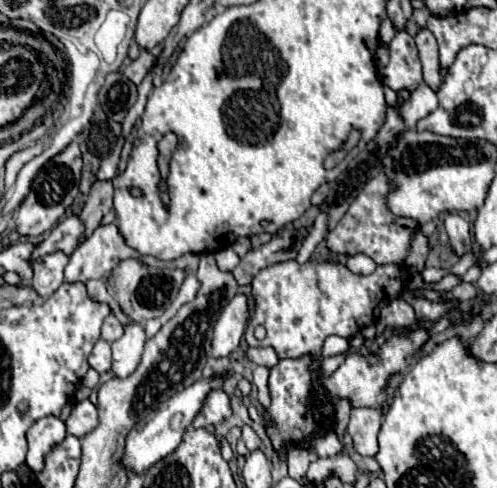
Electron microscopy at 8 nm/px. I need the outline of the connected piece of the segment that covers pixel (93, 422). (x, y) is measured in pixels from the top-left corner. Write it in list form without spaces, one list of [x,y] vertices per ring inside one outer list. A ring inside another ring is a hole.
[[[81,400],[73,406],[71,416],[67,418],[67,432],[81,438],[85,434],[89,434],[95,426],[97,426],[97,408],[91,404],[91,400]]]

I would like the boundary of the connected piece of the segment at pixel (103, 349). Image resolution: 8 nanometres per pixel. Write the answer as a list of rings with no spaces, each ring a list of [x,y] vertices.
[[[97,340],[97,344],[93,346],[91,354],[89,354],[89,364],[93,370],[107,372],[111,368],[111,346],[105,340]]]

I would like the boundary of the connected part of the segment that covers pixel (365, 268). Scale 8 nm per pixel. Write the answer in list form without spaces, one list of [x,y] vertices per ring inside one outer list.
[[[357,254],[357,256],[347,256],[347,268],[355,274],[371,274],[377,268],[377,264],[369,256]]]

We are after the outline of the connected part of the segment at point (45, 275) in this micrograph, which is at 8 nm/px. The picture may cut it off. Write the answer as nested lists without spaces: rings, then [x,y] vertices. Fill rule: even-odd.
[[[53,252],[33,262],[35,276],[31,280],[31,286],[39,296],[47,298],[63,284],[63,268],[67,262],[69,262],[69,256],[65,256],[63,252]]]

